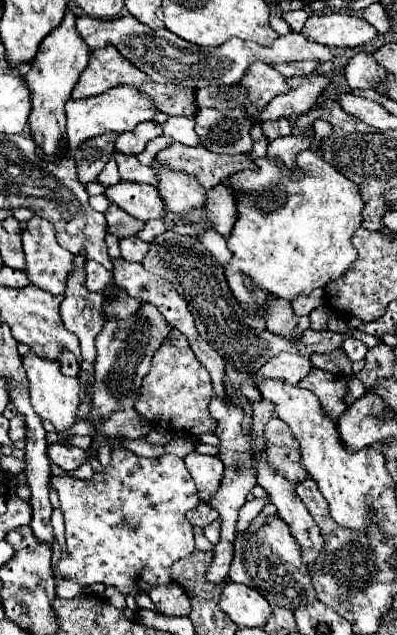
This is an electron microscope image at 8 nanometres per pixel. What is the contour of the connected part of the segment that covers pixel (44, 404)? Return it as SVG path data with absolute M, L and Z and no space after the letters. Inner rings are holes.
M27 352L23 356L23 366L27 370L29 390L31 390L31 404L33 404L35 412L43 420L49 420L59 434L65 434L71 428L71 424L77 422L75 410L81 404L79 402L79 380L63 376L59 360L47 360L47 358L41 358L41 356L33 354L33 352Z

